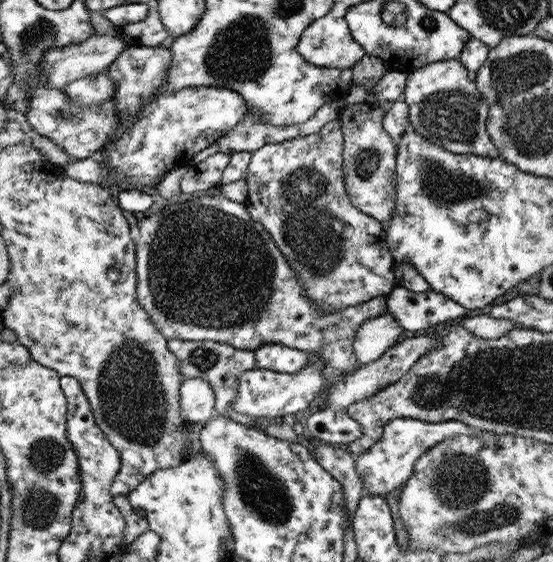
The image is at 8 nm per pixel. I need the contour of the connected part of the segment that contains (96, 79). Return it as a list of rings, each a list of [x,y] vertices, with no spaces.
[[[108,69],[83,79],[72,81],[65,86],[67,98],[81,108],[101,104],[115,93],[115,84],[109,79]]]

